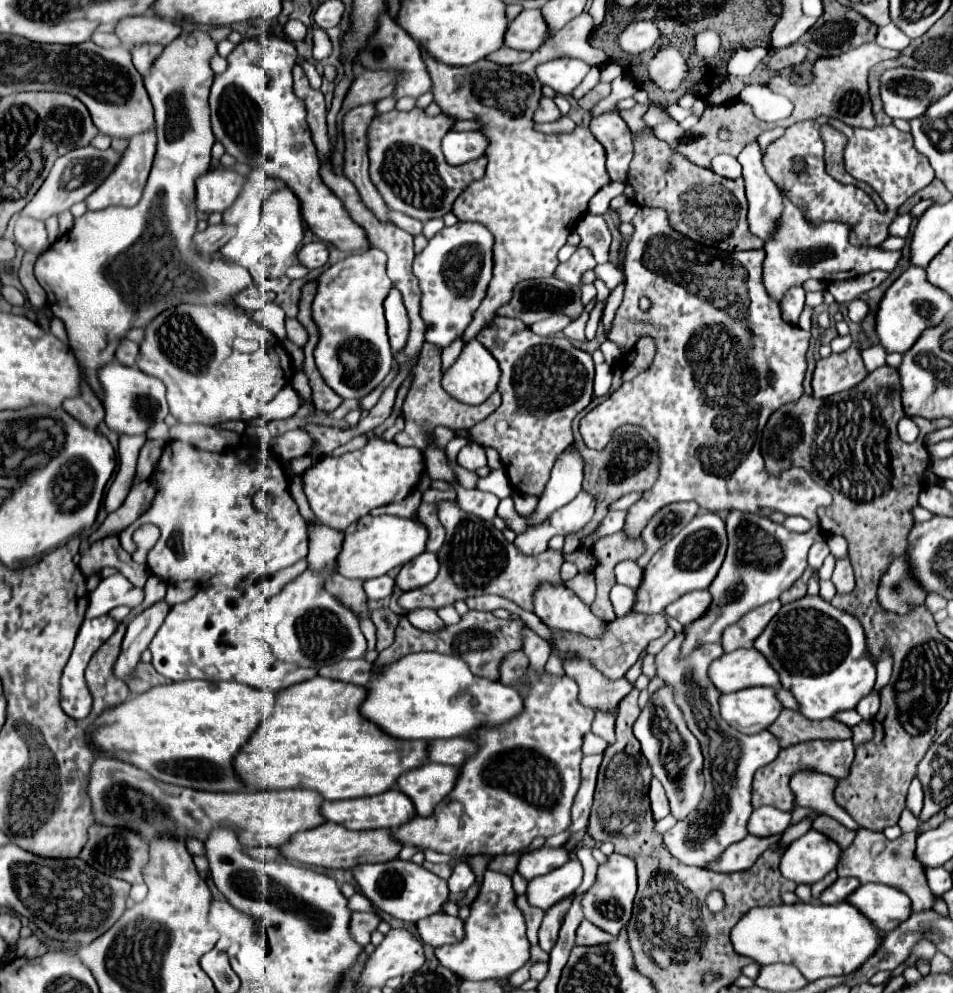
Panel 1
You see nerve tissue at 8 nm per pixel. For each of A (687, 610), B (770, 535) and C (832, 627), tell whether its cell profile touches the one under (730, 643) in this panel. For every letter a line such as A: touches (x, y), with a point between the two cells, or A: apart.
A: apart
B: touches (743, 615)
C: touches (766, 626)

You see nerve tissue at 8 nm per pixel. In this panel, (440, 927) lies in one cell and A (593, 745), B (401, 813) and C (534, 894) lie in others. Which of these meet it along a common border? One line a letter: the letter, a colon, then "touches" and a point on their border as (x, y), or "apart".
A: apart
B: apart
C: apart

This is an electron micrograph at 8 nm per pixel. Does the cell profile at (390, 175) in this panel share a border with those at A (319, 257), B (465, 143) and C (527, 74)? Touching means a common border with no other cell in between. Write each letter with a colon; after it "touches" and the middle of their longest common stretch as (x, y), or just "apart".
A: apart
B: touches (454, 164)
C: touches (471, 182)

